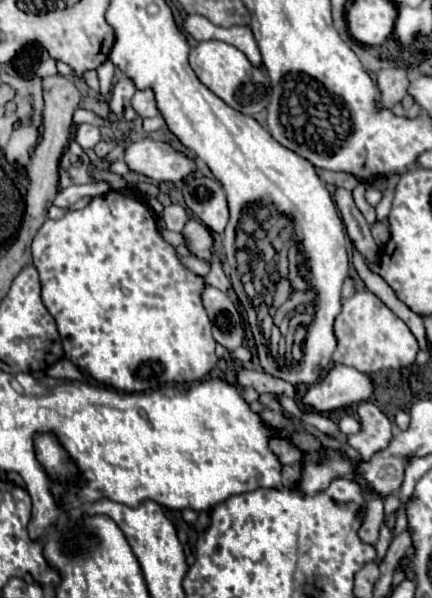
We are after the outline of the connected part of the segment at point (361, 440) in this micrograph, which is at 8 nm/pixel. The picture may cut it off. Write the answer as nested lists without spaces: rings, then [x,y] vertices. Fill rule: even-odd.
[[[361,402],[357,406],[357,412],[361,416],[363,428],[361,432],[349,436],[349,444],[359,450],[363,460],[369,460],[375,452],[381,452],[389,446],[393,428],[387,416],[373,402]]]

